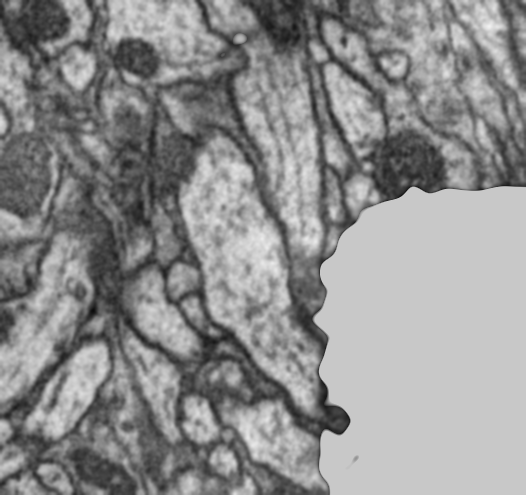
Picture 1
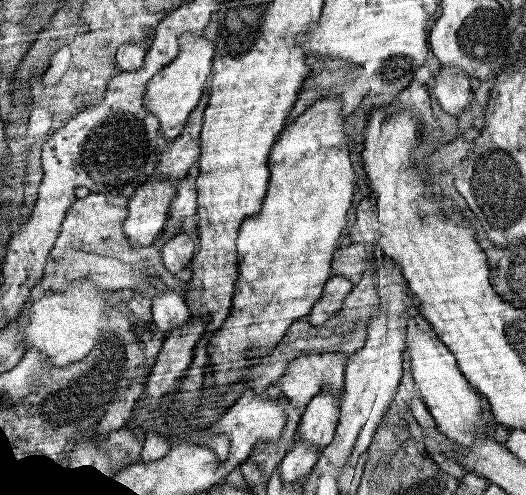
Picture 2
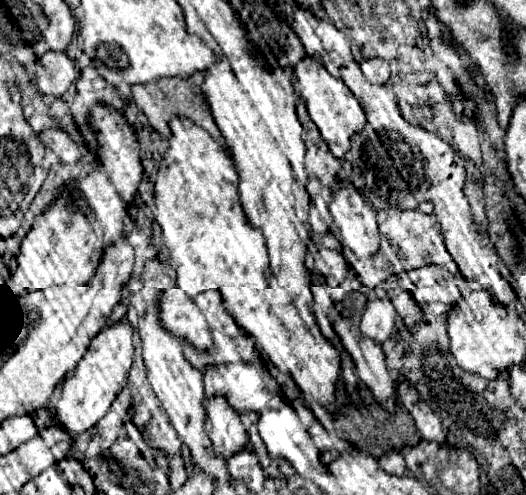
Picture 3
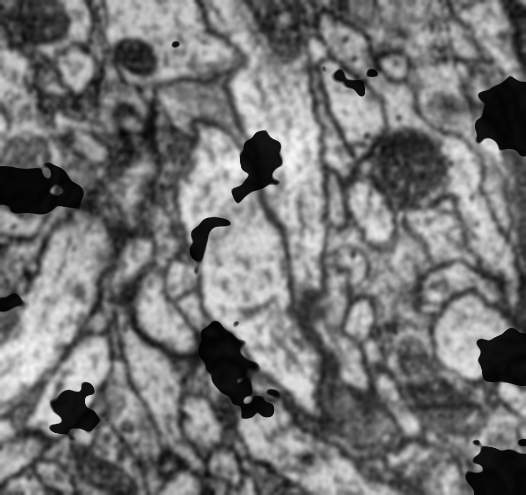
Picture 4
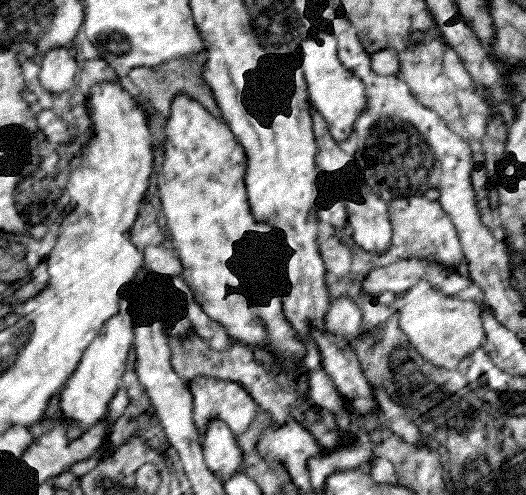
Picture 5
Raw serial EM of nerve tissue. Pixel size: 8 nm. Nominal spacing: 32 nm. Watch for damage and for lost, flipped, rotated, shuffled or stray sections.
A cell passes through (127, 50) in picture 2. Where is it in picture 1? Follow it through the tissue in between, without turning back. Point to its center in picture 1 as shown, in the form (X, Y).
(395, 65)

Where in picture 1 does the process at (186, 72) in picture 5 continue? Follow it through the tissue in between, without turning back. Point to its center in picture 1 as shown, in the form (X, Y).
(203, 107)

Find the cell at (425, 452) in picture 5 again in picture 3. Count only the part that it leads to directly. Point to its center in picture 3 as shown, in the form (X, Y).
(451, 472)

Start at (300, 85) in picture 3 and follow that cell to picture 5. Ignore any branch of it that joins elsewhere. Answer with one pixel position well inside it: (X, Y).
(338, 95)

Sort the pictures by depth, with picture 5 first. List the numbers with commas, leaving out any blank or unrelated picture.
5, 2, 3, 4, 1

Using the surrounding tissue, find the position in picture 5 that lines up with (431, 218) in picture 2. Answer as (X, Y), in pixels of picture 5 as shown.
(81, 193)

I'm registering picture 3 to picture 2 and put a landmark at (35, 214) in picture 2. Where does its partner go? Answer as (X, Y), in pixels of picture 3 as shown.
(471, 230)

